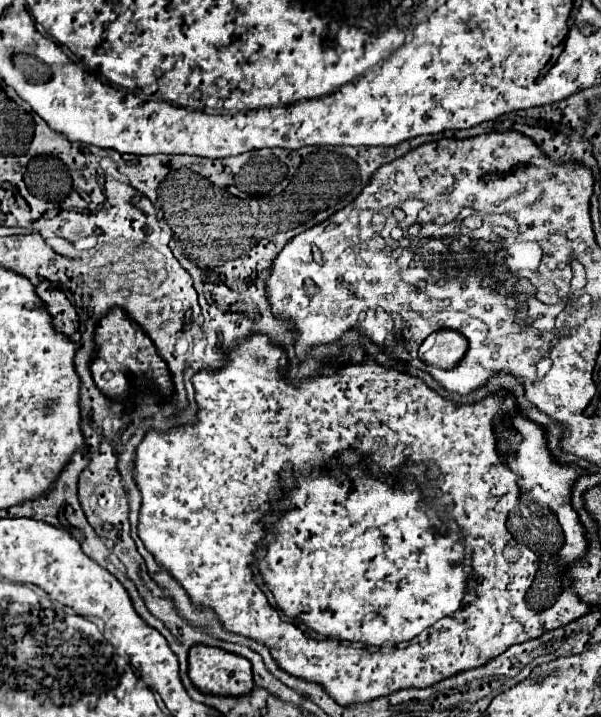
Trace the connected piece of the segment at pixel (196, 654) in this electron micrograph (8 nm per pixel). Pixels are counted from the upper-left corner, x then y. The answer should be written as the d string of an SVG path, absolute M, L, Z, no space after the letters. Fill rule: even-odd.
M205 644L189 650L189 678L203 692L237 694L253 688L253 670L247 658Z

